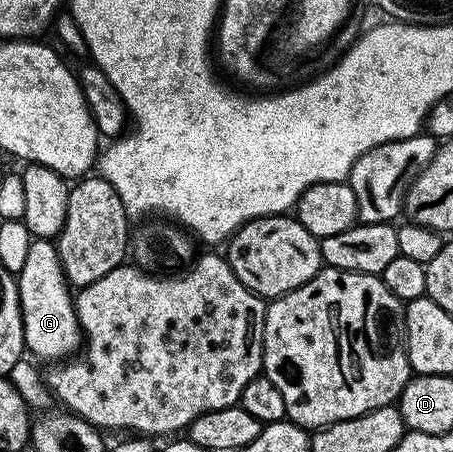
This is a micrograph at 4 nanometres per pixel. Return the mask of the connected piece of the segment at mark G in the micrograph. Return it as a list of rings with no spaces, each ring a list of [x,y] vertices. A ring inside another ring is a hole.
[[[46,238],[34,239],[27,250],[26,263],[20,269],[17,290],[23,320],[26,351],[46,362],[72,357],[82,345],[83,335],[78,324],[75,300],[59,260],[56,243]]]

